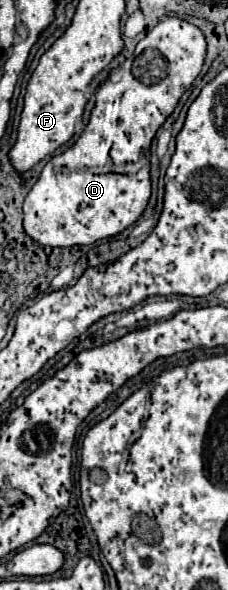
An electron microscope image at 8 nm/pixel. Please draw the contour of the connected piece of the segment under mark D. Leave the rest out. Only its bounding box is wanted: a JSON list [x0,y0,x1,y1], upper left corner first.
[23,18,207,248]

